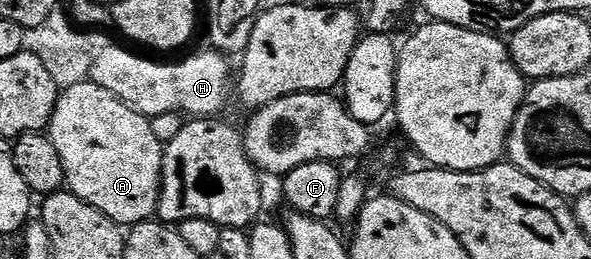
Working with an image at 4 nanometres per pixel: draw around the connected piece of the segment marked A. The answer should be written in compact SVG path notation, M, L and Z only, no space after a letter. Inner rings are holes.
M91 80L63 87L56 99L56 107L52 120L46 127L46 134L61 156L67 189L83 202L114 220L121 228L131 228L138 222L147 222L157 213L165 147L154 134L151 121L118 100L114 92L106 92L106 88ZM131 126L132 139L124 138L124 130Z

